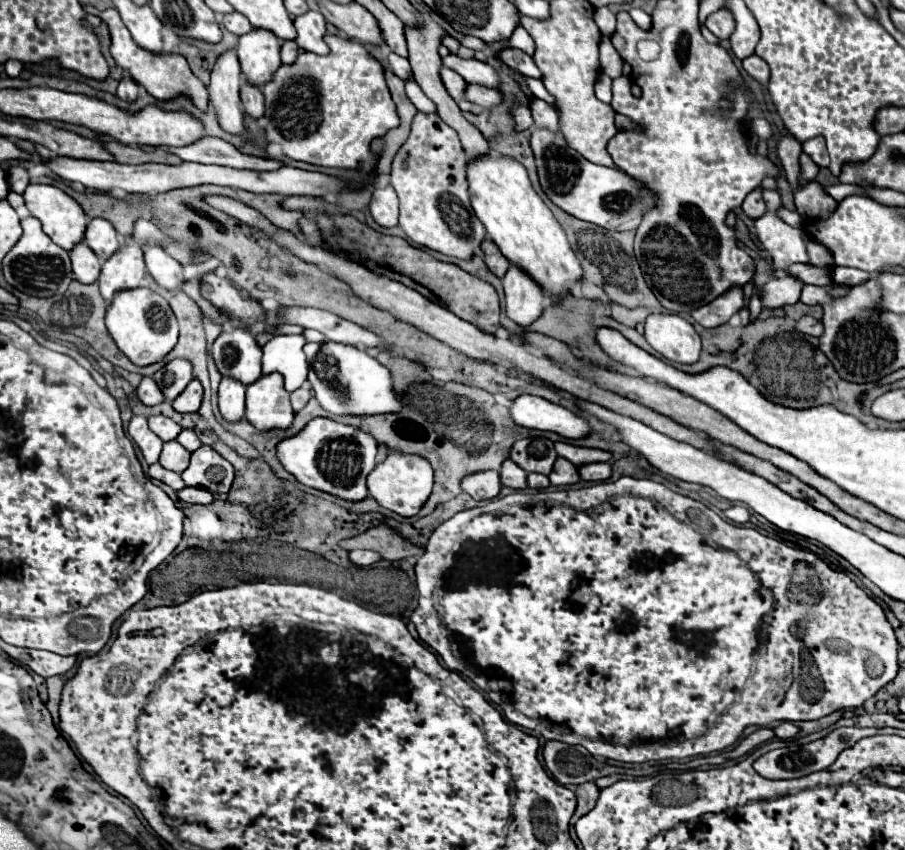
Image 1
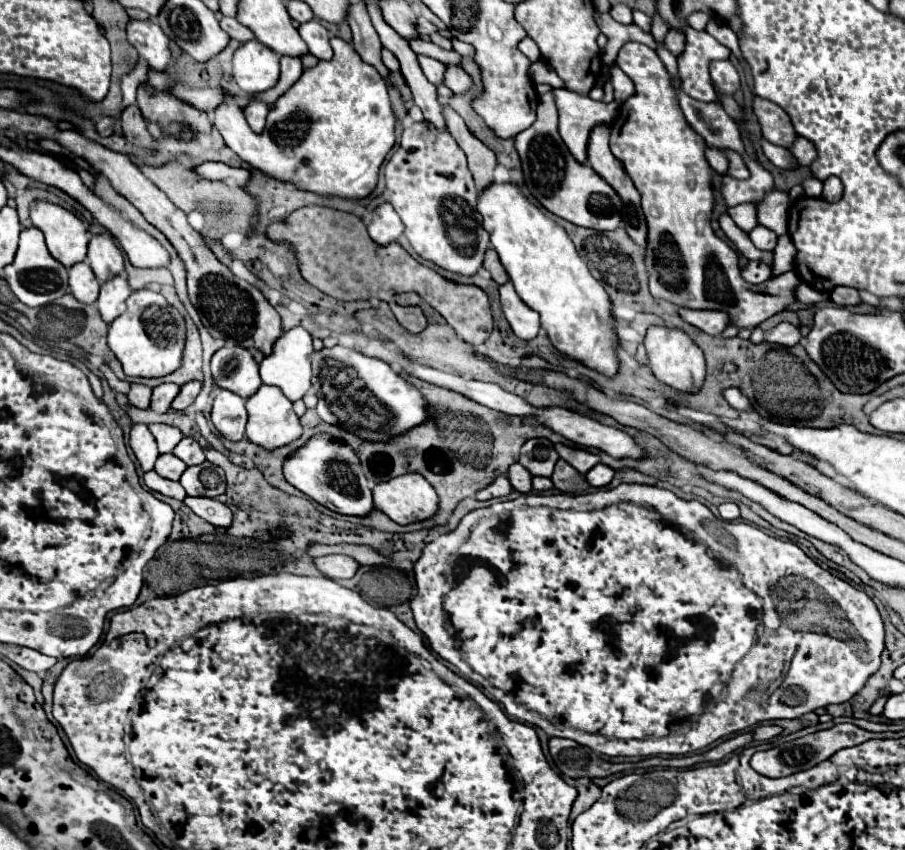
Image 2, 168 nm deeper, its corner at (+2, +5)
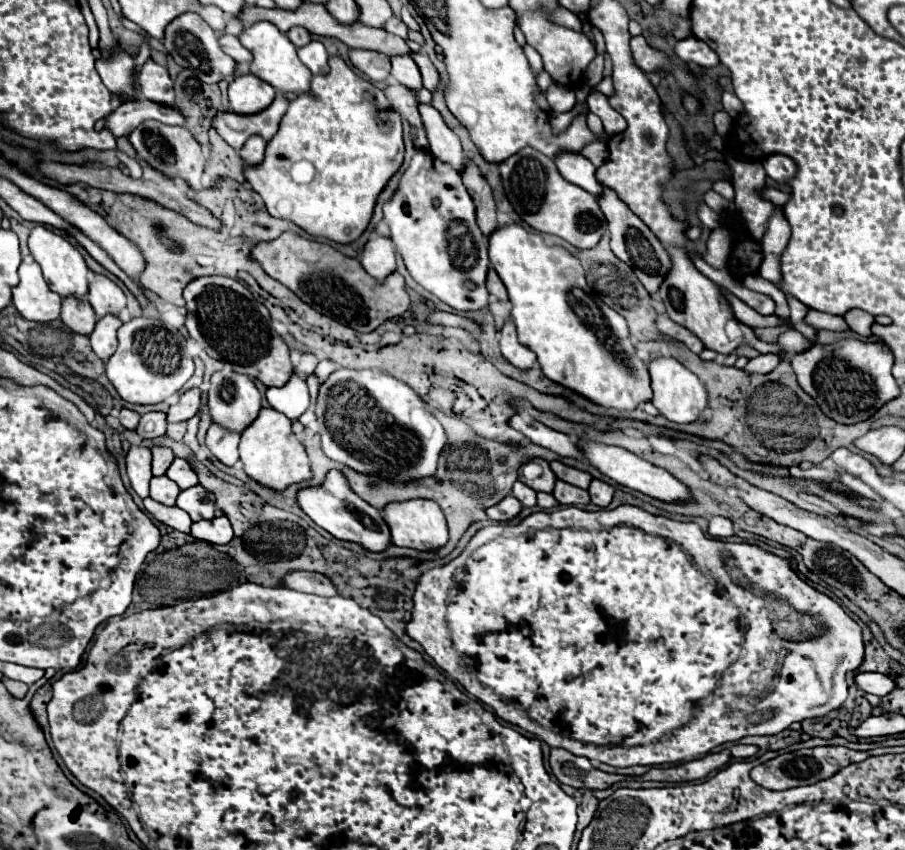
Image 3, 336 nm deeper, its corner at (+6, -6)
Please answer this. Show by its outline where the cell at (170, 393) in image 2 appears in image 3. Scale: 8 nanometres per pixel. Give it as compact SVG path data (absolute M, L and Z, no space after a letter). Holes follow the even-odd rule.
M149 412L149 414L141 416L137 432L145 438L157 438L157 436L165 434L165 426L167 426L165 412Z

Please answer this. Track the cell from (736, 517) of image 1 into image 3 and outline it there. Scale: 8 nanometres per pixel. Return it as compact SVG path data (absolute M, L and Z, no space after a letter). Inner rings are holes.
M711 516L711 520L709 520L709 534L713 538L729 538L729 536L735 534L733 522L723 518L723 516Z

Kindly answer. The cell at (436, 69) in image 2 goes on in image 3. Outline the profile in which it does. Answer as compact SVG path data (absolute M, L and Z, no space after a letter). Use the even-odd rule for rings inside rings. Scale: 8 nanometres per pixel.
M395 56L391 58L391 76L399 84L411 88L411 90L421 90L423 88L423 78L419 72L419 66L411 56Z

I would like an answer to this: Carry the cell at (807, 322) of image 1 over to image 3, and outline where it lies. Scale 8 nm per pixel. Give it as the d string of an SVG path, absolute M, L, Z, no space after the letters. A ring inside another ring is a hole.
M759 354L757 358L753 358L753 360L749 360L749 364L745 366L745 370L747 372L757 372L757 374L767 374L767 372L771 372L777 364L779 364L779 354Z

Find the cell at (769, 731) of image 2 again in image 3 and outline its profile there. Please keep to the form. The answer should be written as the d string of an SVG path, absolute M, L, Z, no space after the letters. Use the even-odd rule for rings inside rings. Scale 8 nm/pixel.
M735 744L735 746L731 748L731 756L733 756L733 758L749 758L749 756L753 756L753 754L757 754L757 752L759 752L757 746L745 746L745 744Z

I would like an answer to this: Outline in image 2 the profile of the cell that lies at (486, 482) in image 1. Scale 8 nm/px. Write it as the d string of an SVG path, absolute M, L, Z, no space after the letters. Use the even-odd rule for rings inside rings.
M499 475L489 487L481 489L475 497L477 497L479 501L489 501L489 499L495 499L495 497L505 497L505 495L509 495L511 491L513 491L513 487L511 487L509 479L503 477L503 475Z

